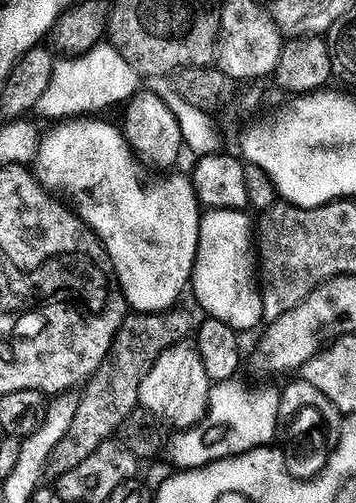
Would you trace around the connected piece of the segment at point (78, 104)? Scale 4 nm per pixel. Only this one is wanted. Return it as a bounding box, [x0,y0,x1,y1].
[37,45,140,121]

